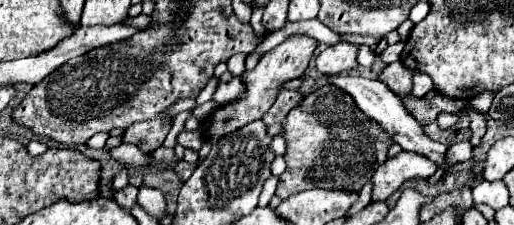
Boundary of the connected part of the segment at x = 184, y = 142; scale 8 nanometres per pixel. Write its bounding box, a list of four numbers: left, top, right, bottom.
[176,131,204,151]

